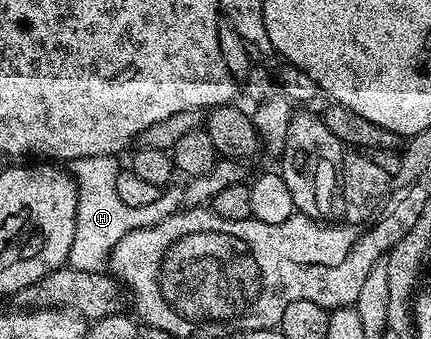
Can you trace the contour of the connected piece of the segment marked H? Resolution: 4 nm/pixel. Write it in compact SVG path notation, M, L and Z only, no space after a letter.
M111 155L103 157L83 157L72 160L67 170L77 184L77 228L71 245L68 266L75 270L98 271L109 262L109 254L119 245L127 233L140 227L150 227L160 219L166 219L178 210L173 199L160 203L158 198L149 201L146 207L132 207L121 200L121 191L117 188L117 162Z

